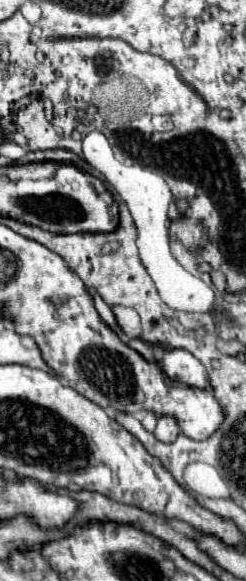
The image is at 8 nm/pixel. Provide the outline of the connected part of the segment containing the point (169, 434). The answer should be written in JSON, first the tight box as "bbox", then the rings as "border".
{"bbox":[155,417,179,443],"border":[[[161,417],[157,421],[157,429],[155,429],[155,437],[163,443],[173,443],[179,435],[179,427],[177,421],[173,417]]]}

